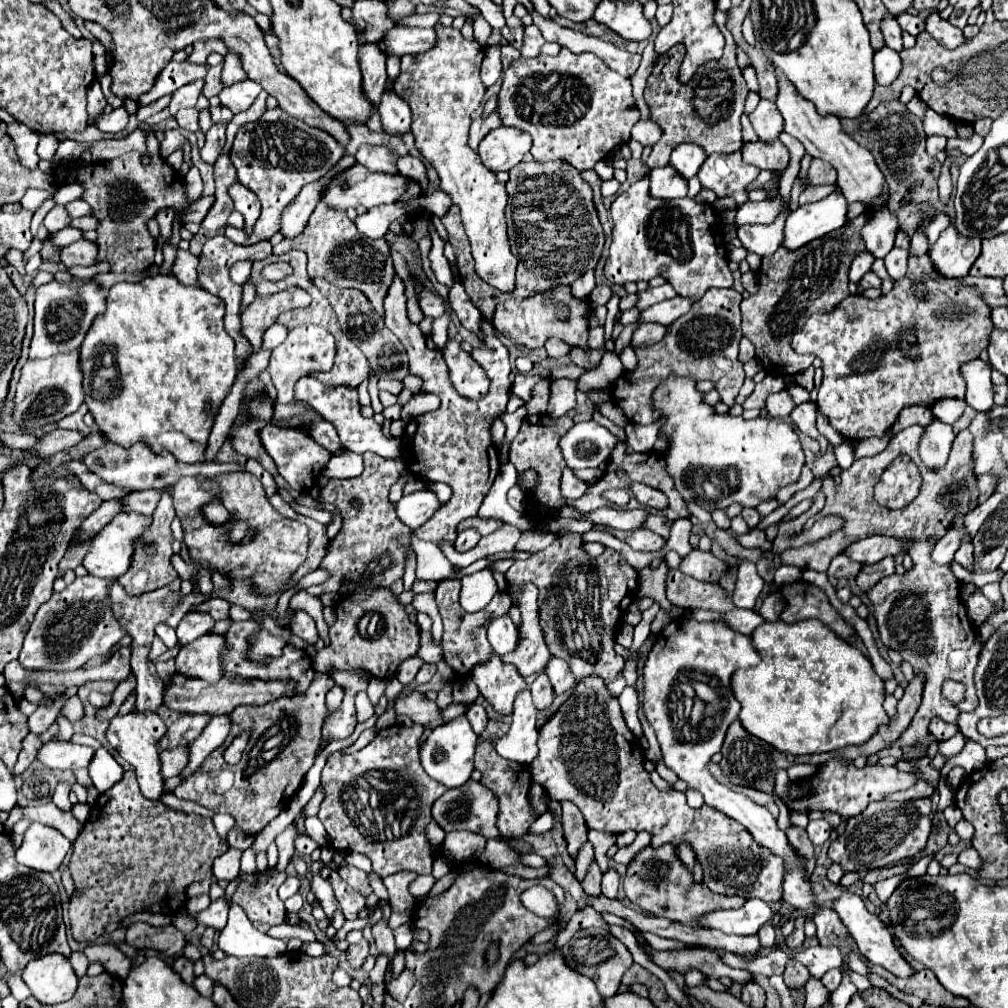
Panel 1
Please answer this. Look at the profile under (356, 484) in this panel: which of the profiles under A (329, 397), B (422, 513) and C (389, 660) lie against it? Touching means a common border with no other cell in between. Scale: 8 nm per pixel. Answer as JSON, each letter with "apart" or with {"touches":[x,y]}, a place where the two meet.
{"A":{"touches":[380,455]},"B":{"touches":[401,520]},"C":{"touches":[375,584]}}

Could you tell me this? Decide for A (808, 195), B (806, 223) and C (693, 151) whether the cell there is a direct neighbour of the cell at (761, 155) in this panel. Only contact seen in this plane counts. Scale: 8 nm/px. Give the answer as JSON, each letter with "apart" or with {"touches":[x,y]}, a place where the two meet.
{"A":"apart","B":"apart","C":"apart"}

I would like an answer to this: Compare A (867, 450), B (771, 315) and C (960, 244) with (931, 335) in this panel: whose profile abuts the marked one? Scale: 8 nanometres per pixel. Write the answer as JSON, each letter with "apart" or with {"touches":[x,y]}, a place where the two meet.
{"A":{"touches":[870,437]},"B":{"touches":[804,324]},"C":{"touches":[937,272]}}

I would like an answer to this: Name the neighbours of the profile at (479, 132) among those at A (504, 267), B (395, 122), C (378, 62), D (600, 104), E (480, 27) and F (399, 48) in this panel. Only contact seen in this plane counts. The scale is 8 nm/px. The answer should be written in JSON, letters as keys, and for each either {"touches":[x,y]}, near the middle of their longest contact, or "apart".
{"A":{"touches":[468,137]},"B":"apart","C":"apart","D":{"touches":[499,117]},"E":"apart","F":"apart"}

